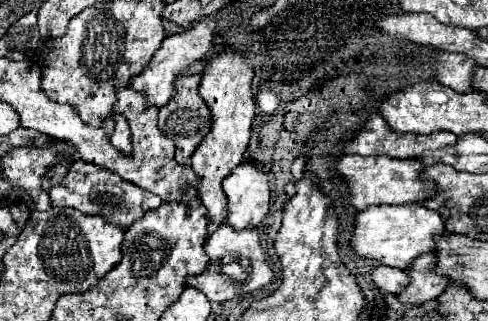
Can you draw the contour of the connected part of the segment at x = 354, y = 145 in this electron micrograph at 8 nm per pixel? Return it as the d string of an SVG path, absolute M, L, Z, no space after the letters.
M371 114L363 130L345 144L345 154L359 156L391 156L391 158L415 158L425 150L439 150L453 146L457 136L449 132L433 132L429 136L421 134L395 134L389 130L379 114Z

